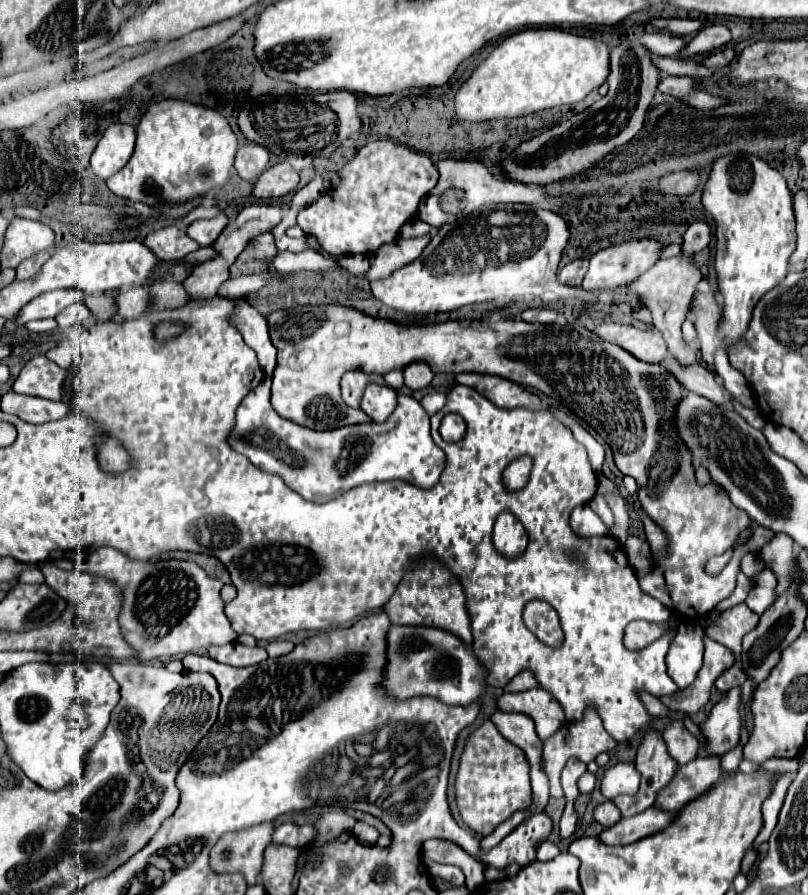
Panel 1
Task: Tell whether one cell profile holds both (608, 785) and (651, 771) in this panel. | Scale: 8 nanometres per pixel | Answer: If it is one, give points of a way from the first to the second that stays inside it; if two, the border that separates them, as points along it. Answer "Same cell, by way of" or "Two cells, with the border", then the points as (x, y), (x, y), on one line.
Two cells, with the border (613, 800), (616, 796), (622, 794), (634, 795), (639, 790), (641, 774), (638, 772), (632, 759)

